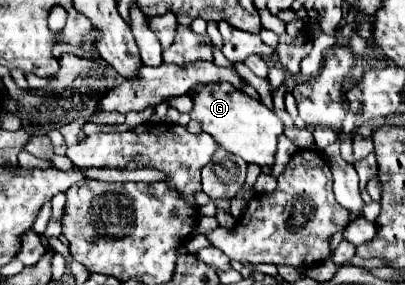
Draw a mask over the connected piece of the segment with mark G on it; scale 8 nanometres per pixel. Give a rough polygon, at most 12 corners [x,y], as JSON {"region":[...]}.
{"region":[[228,82],[196,92],[192,120],[222,148],[274,166],[284,124]]}

